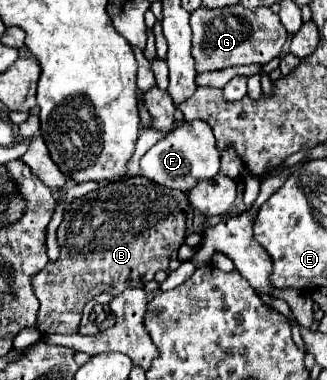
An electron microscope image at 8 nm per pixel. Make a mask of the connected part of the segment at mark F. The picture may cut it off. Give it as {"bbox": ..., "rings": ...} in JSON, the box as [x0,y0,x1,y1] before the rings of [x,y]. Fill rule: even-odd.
{"bbox":[141,120,219,192],"rings":[[[203,120],[179,124],[151,150],[147,150],[147,154],[141,158],[141,172],[151,182],[181,192],[189,192],[197,182],[213,178],[219,172],[219,150],[215,148],[215,136],[211,126]]]}

